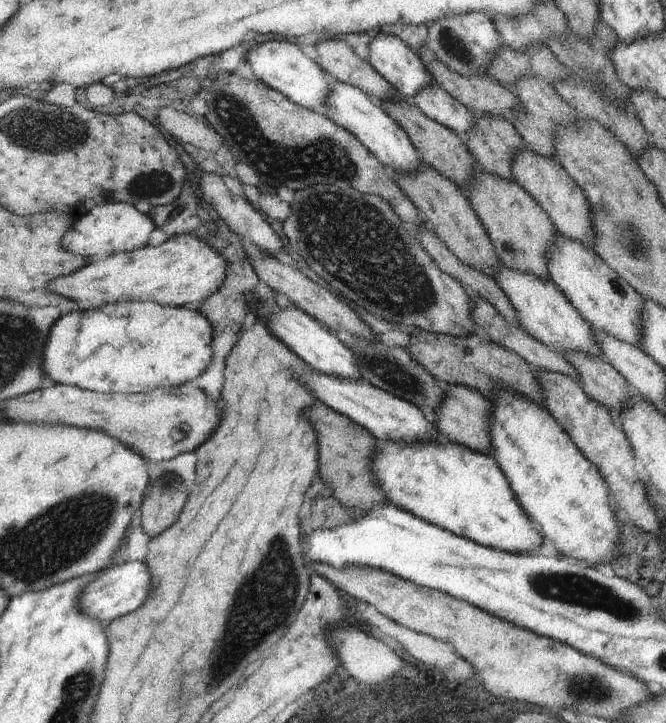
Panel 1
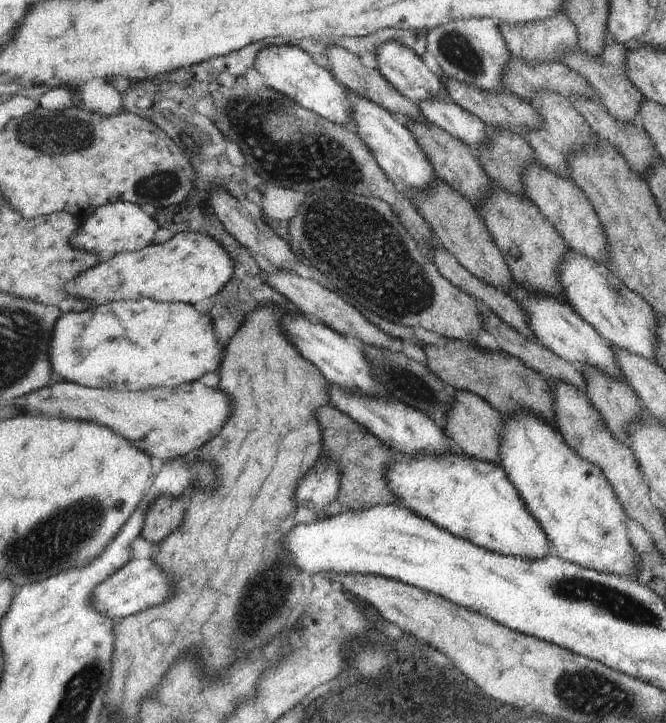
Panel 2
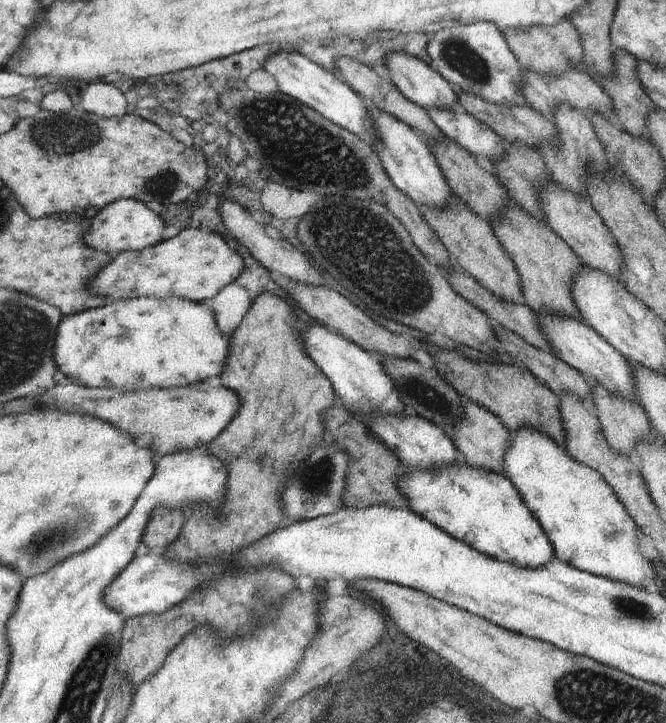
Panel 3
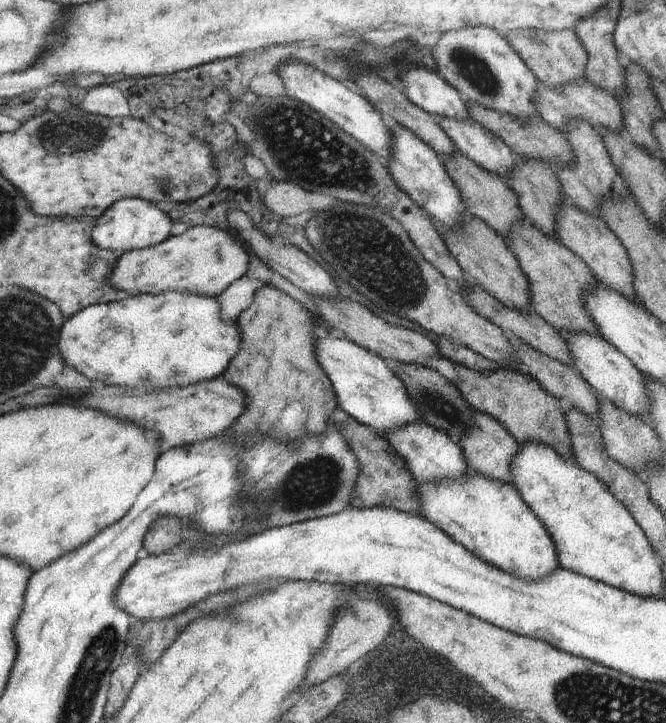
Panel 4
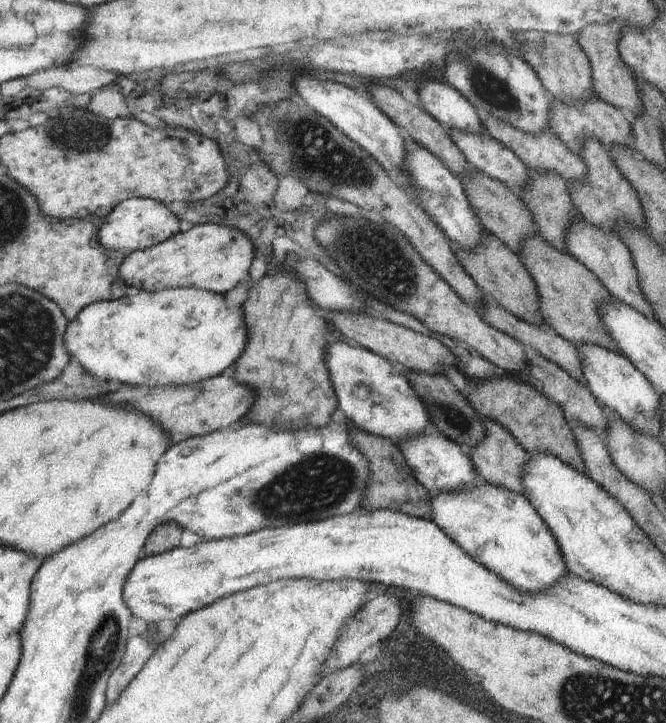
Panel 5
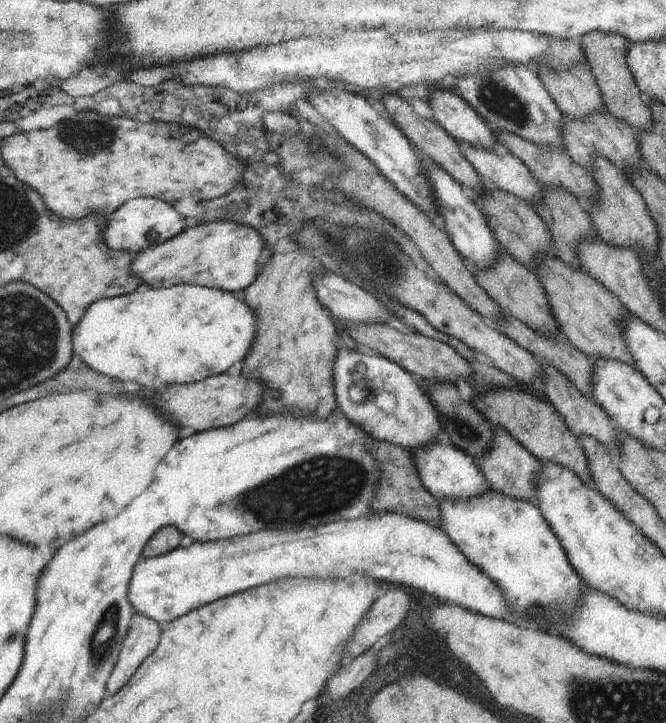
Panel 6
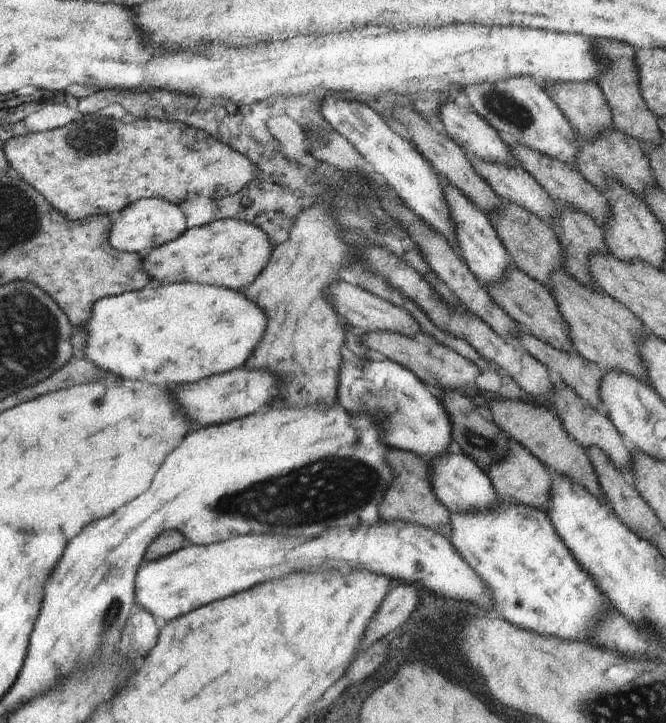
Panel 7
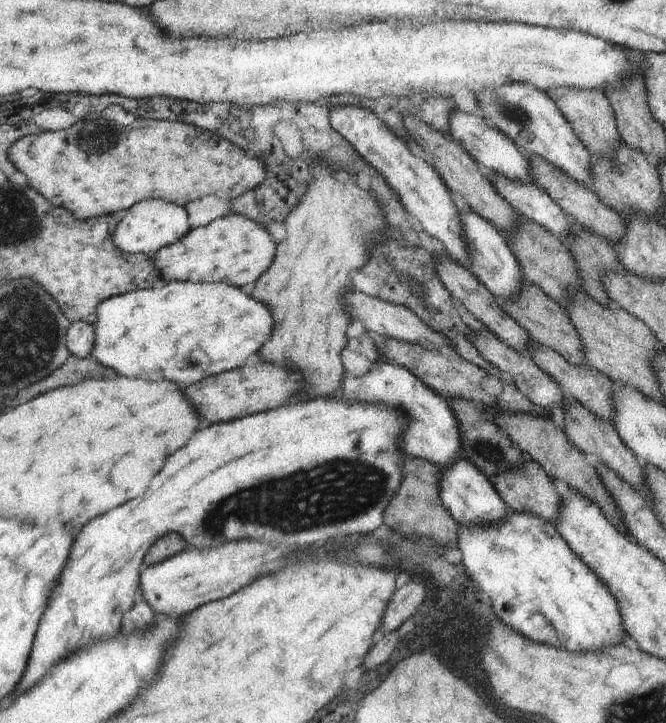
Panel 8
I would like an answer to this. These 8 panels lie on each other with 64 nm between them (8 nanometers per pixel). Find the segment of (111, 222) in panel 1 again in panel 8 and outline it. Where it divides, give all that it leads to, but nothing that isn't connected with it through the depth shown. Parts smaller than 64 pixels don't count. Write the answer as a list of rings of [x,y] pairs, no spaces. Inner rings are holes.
[[[146,200],[134,204],[128,210],[126,218],[122,218],[122,222],[118,223],[118,228],[114,232],[114,244],[128,254],[144,253],[151,256],[156,250],[175,244],[180,238],[184,238],[184,234],[188,234],[190,229],[188,212],[184,206],[168,204],[164,200]]]

